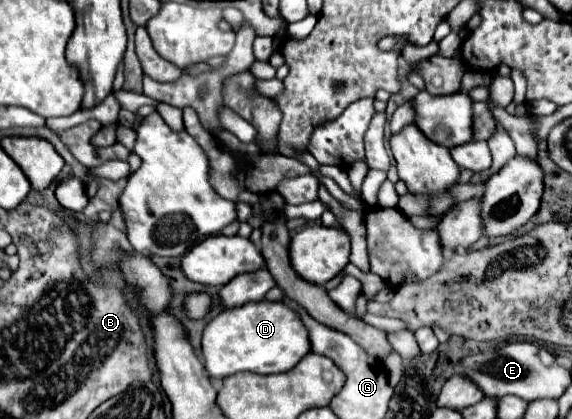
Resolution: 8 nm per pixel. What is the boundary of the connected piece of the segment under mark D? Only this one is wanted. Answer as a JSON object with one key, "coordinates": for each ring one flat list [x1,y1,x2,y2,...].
{"coordinates":[[267,299,221,311,207,323,201,347,205,371,215,379,223,379,239,371,251,371,259,375,283,373,293,369,311,349,307,329,303,327,299,315,287,305]]}

